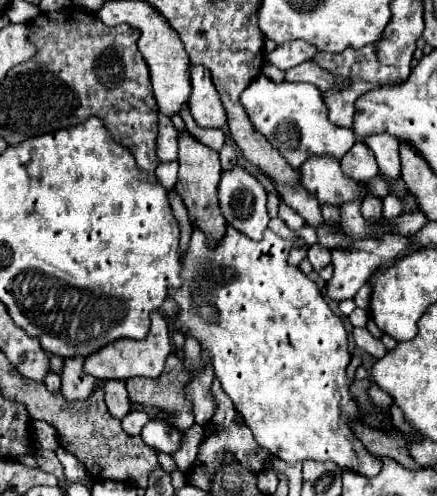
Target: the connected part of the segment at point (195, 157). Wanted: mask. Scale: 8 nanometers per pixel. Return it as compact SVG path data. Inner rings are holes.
M181 134L179 136L179 180L175 190L181 194L181 200L189 212L191 224L199 228L209 246L215 246L227 228L227 222L219 210L217 202L217 184L221 178L221 164L219 164L219 154L201 142L197 142L191 134Z

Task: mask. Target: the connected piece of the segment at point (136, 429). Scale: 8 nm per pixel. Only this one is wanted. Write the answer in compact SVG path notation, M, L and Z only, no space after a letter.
M133 410L131 414L127 414L123 420L121 420L121 424L123 424L123 430L127 432L127 434L139 434L141 432L141 426L149 420L151 416L147 414L147 412L137 412L137 410Z

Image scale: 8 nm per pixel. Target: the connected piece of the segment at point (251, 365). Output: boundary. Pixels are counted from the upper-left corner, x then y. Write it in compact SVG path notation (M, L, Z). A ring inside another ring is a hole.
M193 228L193 236L191 236L191 242L189 242L189 250L187 250L187 256L181 260L183 262L183 286L175 292L171 292L171 298L179 304L181 312L179 316L173 320L173 326L177 330L181 330L185 336L193 336L199 344L203 344L203 348L213 354L213 370L215 370L215 376L221 380L221 386L225 390L225 394L233 400L237 412L243 416L245 424L249 426L249 430L253 432L255 436L255 442L263 448L267 448L275 458L279 460L285 460L287 464L295 464L295 462L305 462L305 460L317 460L317 462L333 462L337 464L339 468L347 468L347 470L353 470L353 472L359 472L363 476L377 476L377 472L381 470L383 466L383 458L377 456L377 454L371 454L367 452L367 448L355 438L353 430L351 430L351 424L357 422L361 418L361 412L359 412L359 404L357 400L353 398L351 394L351 384L353 380L347 376L347 366L351 362L351 354L349 354L349 340L347 340L347 330L341 322L341 318L337 314L333 314L333 310L327 306L323 294L319 292L317 284L305 276L299 268L293 268L287 264L287 254L289 254L289 248L291 244L281 240L275 232L271 232L269 228L263 232L263 238L259 242L255 240L247 240L247 236L243 236L241 232L235 232L235 228L227 228L227 234L225 238L215 246L215 248L209 248L203 240L203 234L197 232Z

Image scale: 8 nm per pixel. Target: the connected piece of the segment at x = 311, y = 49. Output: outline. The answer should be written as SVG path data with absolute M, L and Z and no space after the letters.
M293 40L293 42L287 42L287 44L281 44L277 46L269 56L267 60L271 64L275 64L277 68L281 70L287 70L287 68L293 68L301 62L307 62L307 60L313 60L313 56L317 54L317 48L305 40Z

